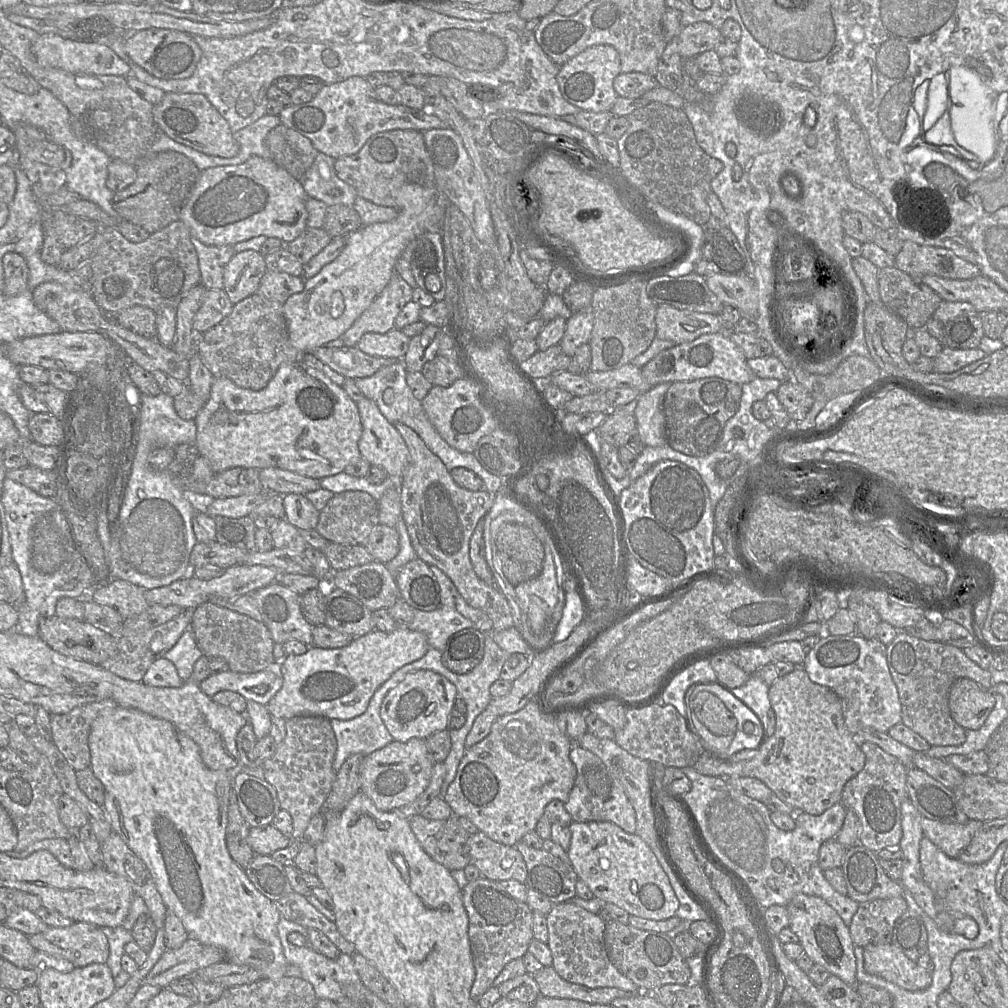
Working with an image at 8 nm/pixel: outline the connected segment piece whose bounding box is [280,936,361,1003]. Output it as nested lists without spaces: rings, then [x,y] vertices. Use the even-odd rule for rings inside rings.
[[[281,936],[280,942],[288,964],[299,967],[301,977],[313,986],[318,1000],[328,999],[339,1003],[346,998],[345,985],[361,981],[354,968],[352,957],[349,955],[340,953],[336,959],[330,959],[314,951],[309,945],[298,947],[291,944],[288,936]]]

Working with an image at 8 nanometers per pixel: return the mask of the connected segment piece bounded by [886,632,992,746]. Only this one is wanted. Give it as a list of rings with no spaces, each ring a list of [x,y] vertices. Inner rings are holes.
[[[898,632],[886,648],[887,664],[892,679],[897,687],[901,704],[902,723],[919,734],[931,746],[959,746],[966,740],[965,730],[951,716],[949,709],[949,691],[952,684],[959,678],[969,678],[984,689],[992,688],[992,678],[989,670],[982,669],[969,659],[963,649],[942,642],[925,641],[913,637],[906,632]]]

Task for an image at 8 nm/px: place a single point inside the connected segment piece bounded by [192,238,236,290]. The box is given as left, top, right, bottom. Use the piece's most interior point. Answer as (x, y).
(212, 260)

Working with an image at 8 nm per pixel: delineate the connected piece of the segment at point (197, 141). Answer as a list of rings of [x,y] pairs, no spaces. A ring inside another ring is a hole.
[[[167,92],[159,104],[153,105],[153,117],[161,132],[206,155],[232,158],[239,153],[228,122],[203,94]]]

